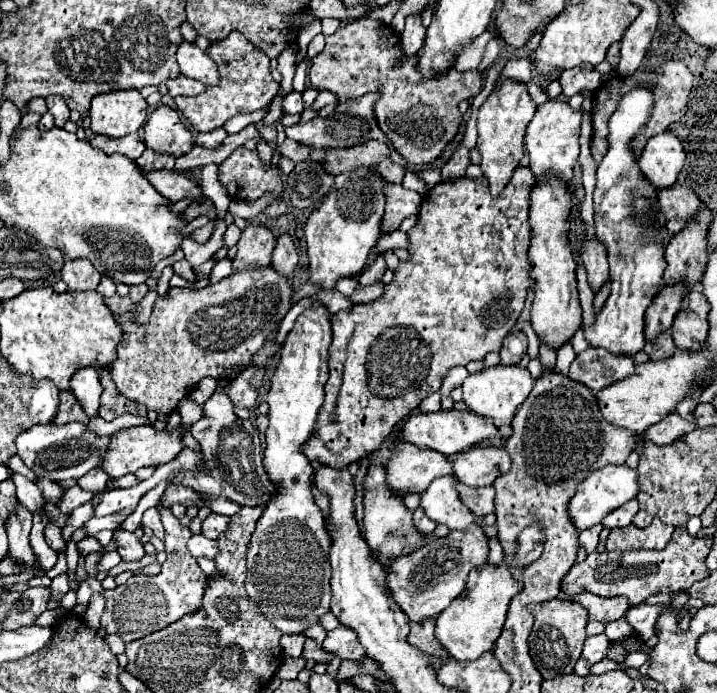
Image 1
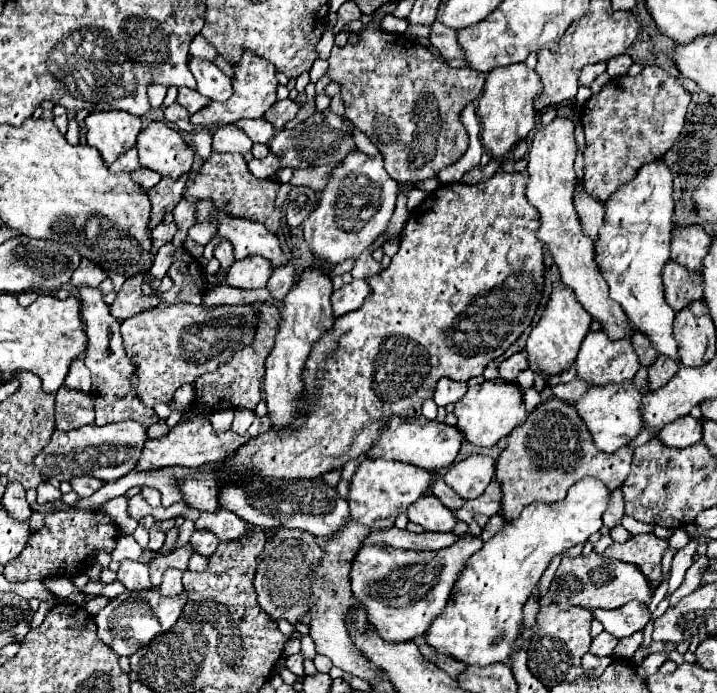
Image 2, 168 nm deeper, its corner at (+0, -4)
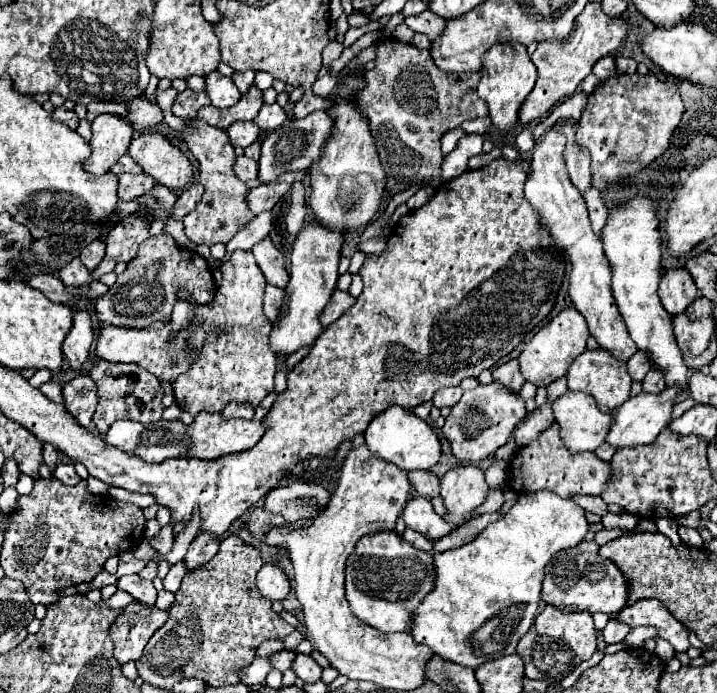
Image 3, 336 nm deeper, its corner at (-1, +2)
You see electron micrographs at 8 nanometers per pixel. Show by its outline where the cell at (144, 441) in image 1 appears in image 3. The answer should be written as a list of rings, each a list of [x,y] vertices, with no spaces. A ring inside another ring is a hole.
[[[201,412],[189,426],[189,432],[193,432],[193,452],[189,456],[211,460],[249,450],[261,440],[265,430],[267,426],[261,420],[227,420],[221,414]]]

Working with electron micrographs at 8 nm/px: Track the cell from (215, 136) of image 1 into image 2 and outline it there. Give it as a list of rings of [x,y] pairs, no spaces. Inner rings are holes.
[[[222,126],[212,136],[212,150],[214,152],[240,152],[246,154],[252,148],[252,140],[234,126]]]

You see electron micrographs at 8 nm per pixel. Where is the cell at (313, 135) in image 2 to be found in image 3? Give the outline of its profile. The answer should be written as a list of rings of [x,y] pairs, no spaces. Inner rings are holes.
[[[317,110],[301,120],[289,120],[285,124],[281,124],[277,130],[269,132],[267,138],[263,140],[261,144],[261,158],[259,158],[259,174],[257,178],[263,182],[263,184],[269,184],[273,182],[277,176],[285,174],[285,172],[297,172],[297,170],[307,170],[309,164],[313,160],[317,160],[317,156],[321,154],[321,148],[323,148],[323,140],[329,138],[331,134],[331,118],[323,112],[323,110]]]

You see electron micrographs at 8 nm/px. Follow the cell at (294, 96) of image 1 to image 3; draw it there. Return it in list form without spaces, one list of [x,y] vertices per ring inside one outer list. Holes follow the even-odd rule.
[[[271,104],[271,106],[263,106],[261,110],[259,110],[259,114],[255,116],[255,124],[259,126],[259,128],[263,128],[263,130],[267,130],[267,132],[271,132],[271,130],[275,130],[275,128],[279,128],[283,122],[285,122],[285,110],[279,106],[279,104]]]

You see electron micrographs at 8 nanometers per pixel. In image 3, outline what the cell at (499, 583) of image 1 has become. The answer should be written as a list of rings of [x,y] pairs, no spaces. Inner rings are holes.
[[[549,490],[519,494],[517,504],[501,520],[489,524],[489,528],[485,528],[485,532],[481,532],[481,536],[477,536],[473,542],[455,550],[433,552],[435,586],[411,614],[413,640],[417,644],[429,646],[443,660],[469,668],[477,668],[489,660],[513,654],[517,642],[529,632],[535,622],[545,564],[561,548],[577,546],[585,538],[587,530],[589,524],[585,520],[585,512],[581,512],[581,508],[577,508],[577,504],[573,504],[569,498],[559,498]],[[489,620],[495,620],[495,630],[491,630],[489,640],[481,642],[481,650],[487,654],[473,654],[469,636]]]

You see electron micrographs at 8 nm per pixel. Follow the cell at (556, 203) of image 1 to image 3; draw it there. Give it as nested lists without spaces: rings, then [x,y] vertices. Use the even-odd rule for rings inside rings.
[[[571,306],[565,308],[559,316],[555,316],[543,330],[539,330],[531,342],[525,346],[525,350],[519,356],[519,368],[527,382],[535,386],[549,386],[557,378],[565,376],[573,360],[585,352],[585,342],[589,338],[589,330],[585,324],[585,318]]]

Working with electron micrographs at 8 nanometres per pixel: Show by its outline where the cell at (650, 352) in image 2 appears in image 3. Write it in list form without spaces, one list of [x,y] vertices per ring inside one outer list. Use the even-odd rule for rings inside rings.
[[[641,350],[635,356],[631,356],[631,360],[627,362],[627,372],[629,372],[629,376],[631,376],[633,382],[641,382],[649,370],[651,370],[649,358]]]

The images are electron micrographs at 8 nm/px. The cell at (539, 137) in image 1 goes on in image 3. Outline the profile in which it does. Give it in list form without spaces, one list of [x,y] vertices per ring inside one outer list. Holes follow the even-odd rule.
[[[555,132],[545,134],[535,148],[533,148],[533,160],[531,160],[531,172],[529,180],[525,184],[525,198],[529,204],[541,214],[541,224],[549,228],[551,236],[559,246],[565,248],[573,270],[571,270],[571,284],[569,284],[569,296],[573,300],[573,306],[583,314],[591,336],[599,342],[599,346],[607,352],[611,352],[617,360],[627,362],[635,352],[637,346],[629,338],[629,332],[625,328],[625,322],[617,310],[613,292],[611,292],[611,268],[609,260],[603,254],[603,244],[595,236],[589,224],[587,208],[577,192],[573,188],[567,172],[565,172],[565,160],[563,160],[563,150],[565,150],[565,138]]]

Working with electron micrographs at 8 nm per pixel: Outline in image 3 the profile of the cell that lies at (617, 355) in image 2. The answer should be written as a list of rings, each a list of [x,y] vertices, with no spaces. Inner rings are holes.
[[[597,348],[593,352],[583,352],[569,368],[567,372],[567,388],[569,390],[579,390],[585,392],[589,396],[595,398],[597,408],[605,414],[613,414],[617,412],[617,408],[629,400],[629,388],[631,388],[631,380],[627,374],[627,364],[621,364],[619,360],[613,360],[613,356],[609,356],[609,352]]]

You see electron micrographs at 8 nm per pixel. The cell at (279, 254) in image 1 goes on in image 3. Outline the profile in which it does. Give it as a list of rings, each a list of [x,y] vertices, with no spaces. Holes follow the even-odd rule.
[[[267,286],[265,288],[265,298],[263,298],[263,314],[265,318],[273,324],[277,318],[279,318],[279,310],[283,306],[283,300],[285,300],[285,292],[281,288],[273,288],[273,286]]]

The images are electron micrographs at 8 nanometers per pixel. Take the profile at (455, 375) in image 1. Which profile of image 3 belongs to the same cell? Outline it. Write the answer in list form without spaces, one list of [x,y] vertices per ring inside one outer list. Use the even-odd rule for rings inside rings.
[[[455,386],[455,388],[441,388],[441,392],[437,392],[431,402],[437,408],[443,408],[443,406],[451,408],[453,404],[457,404],[457,400],[461,398],[461,394],[463,394],[463,390],[459,386]]]

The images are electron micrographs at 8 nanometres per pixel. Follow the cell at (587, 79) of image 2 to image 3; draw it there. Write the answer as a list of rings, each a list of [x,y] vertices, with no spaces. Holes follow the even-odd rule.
[[[605,56],[605,58],[601,58],[601,60],[593,66],[593,74],[595,74],[599,80],[607,80],[607,78],[615,76],[615,74],[617,74],[615,58],[613,58],[613,56]]]

